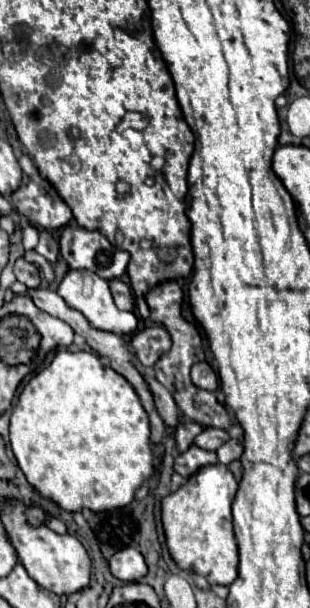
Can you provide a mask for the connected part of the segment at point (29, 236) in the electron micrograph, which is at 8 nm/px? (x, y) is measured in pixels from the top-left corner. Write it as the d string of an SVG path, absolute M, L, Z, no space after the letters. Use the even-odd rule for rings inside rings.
M27 225L27 227L23 229L23 247L25 247L25 251L35 249L35 247L37 247L37 241L39 241L37 229L35 229L33 225Z

